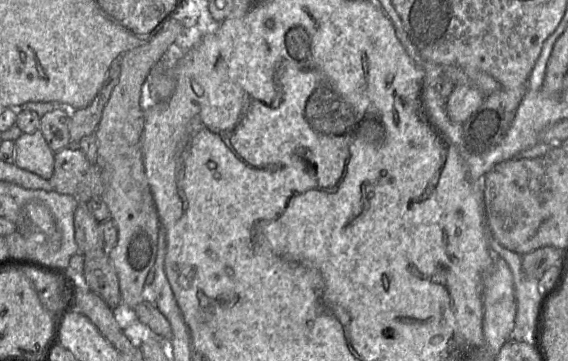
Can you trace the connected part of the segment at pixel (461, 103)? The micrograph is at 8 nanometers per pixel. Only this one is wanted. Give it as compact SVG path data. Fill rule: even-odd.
M471 85L454 86L446 103L446 113L453 122L463 124L483 103L485 95Z

